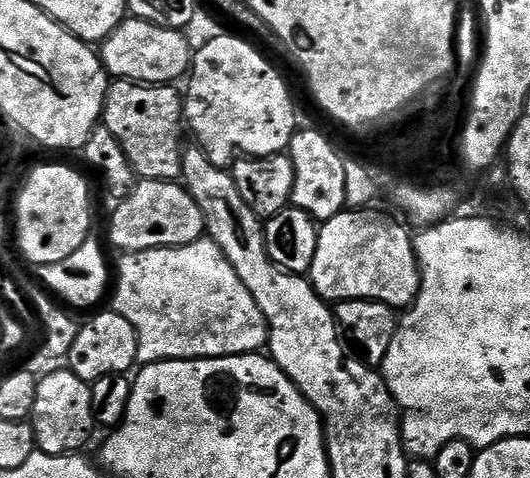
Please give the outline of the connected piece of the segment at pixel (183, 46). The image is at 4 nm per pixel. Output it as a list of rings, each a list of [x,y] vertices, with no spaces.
[[[128,17],[101,44],[101,58],[112,80],[128,79],[134,83],[175,85],[190,72],[193,46],[183,31],[153,25],[144,19]]]

